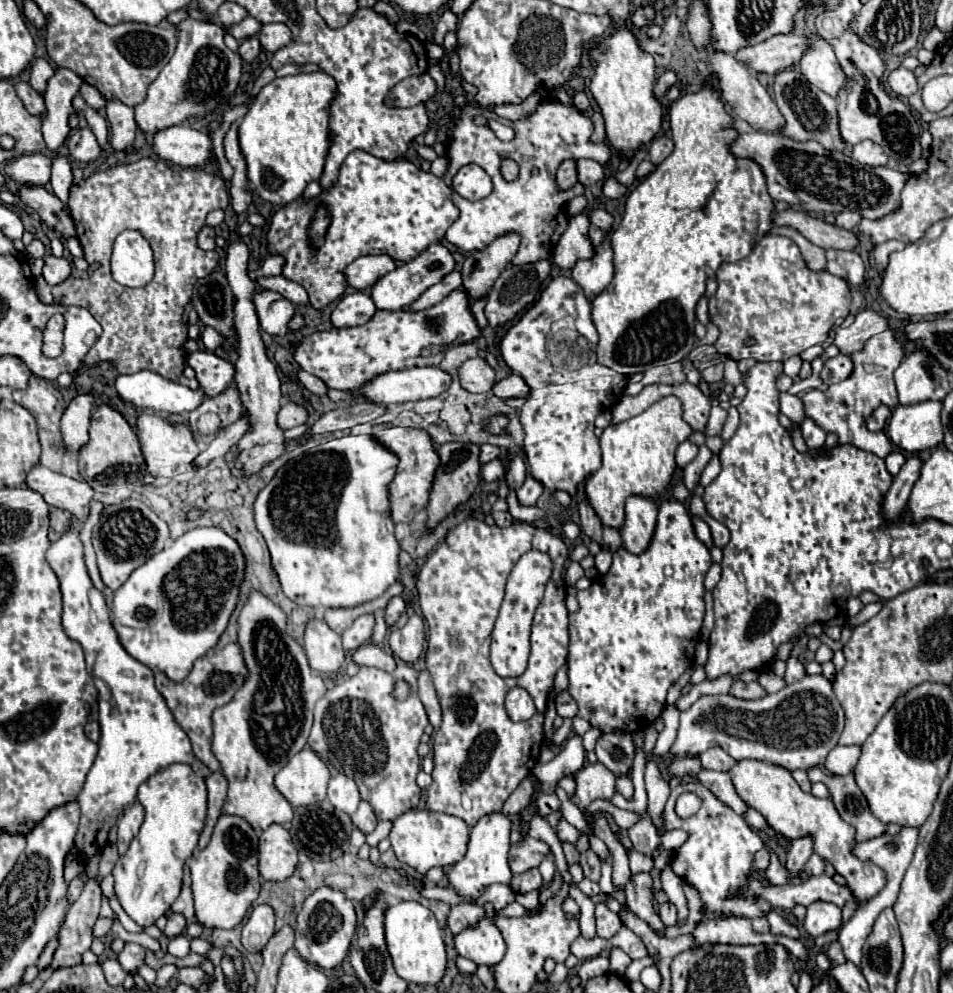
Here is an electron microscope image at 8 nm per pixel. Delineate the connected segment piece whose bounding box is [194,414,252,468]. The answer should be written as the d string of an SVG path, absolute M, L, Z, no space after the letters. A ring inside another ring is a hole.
M242 414L234 424L226 426L226 428L220 428L220 432L216 434L216 438L208 444L208 448L204 452L200 452L200 456L194 460L194 464L198 468L204 468L210 460L224 456L250 430L252 430L252 422L250 422L248 414Z

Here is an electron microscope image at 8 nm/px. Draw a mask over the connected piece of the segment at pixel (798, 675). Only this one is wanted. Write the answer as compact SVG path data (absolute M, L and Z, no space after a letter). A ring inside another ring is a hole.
M790 656L788 662L786 662L786 674L784 674L784 680L786 684L792 684L792 682L798 682L806 676L806 668L802 664L802 660L798 656Z

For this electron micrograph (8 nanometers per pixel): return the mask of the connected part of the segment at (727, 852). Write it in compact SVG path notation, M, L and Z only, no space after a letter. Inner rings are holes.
M680 784L672 788L670 798L666 802L666 808L662 812L664 818L664 830L684 830L688 832L688 840L672 852L672 870L678 878L686 880L690 886L694 886L700 894L700 900L704 904L704 912L708 914L726 914L726 916L742 916L742 918L760 918L766 916L774 908L790 910L796 904L810 906L816 900L832 902L840 908L846 906L846 902L854 902L856 896L848 888L848 884L840 886L830 876L810 876L798 886L772 886L762 884L752 874L752 862L754 854L764 848L764 842L760 834L750 828L730 806L722 804L706 786L702 784ZM682 792L696 792L702 798L702 808L692 818L678 818L674 812L674 802Z

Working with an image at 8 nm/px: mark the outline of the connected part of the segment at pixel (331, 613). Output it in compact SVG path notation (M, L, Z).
M382 596L378 600L372 600L372 602L366 602L366 604L360 604L360 606L354 606L354 608L328 608L324 610L324 622L338 634L342 634L346 628L350 628L350 624L366 614L366 612L374 612L382 606L386 606L388 602L388 596Z

